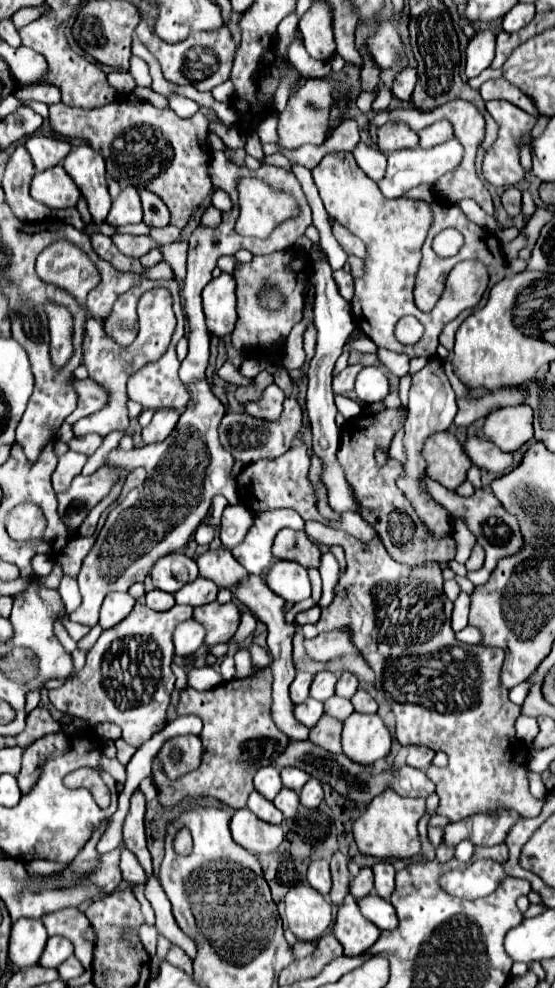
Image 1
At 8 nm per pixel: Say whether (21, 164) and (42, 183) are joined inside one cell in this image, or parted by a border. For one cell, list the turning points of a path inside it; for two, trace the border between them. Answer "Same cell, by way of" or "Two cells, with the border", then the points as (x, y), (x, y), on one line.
Two cells, with the border (36, 171), (35, 177), (31, 182), (31, 196), (45, 204), (53, 212)

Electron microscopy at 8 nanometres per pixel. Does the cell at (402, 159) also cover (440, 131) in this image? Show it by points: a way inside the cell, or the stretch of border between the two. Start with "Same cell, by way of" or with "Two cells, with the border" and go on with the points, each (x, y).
Two cells, with the border (419, 147), (429, 149), (433, 146), (444, 144), (445, 142), (452, 140), (454, 137)

